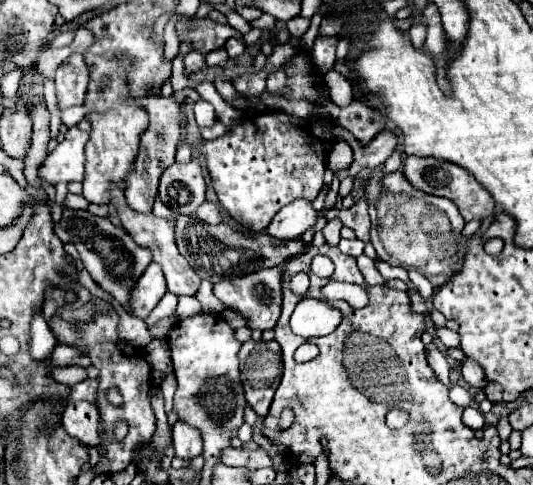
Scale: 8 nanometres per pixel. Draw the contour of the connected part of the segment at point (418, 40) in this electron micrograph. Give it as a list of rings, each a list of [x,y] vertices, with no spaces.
[[[415,24],[415,26],[411,26],[409,38],[411,38],[413,48],[419,48],[419,50],[421,50],[423,44],[425,44],[425,24]]]

